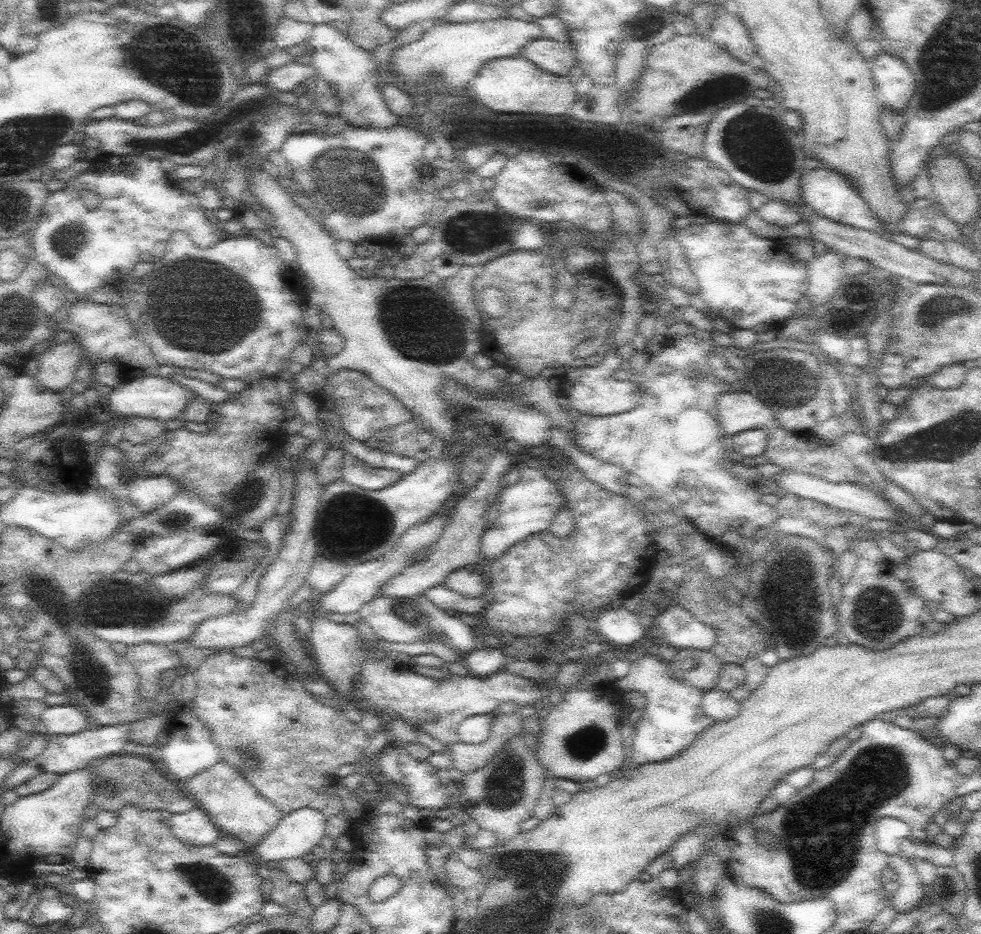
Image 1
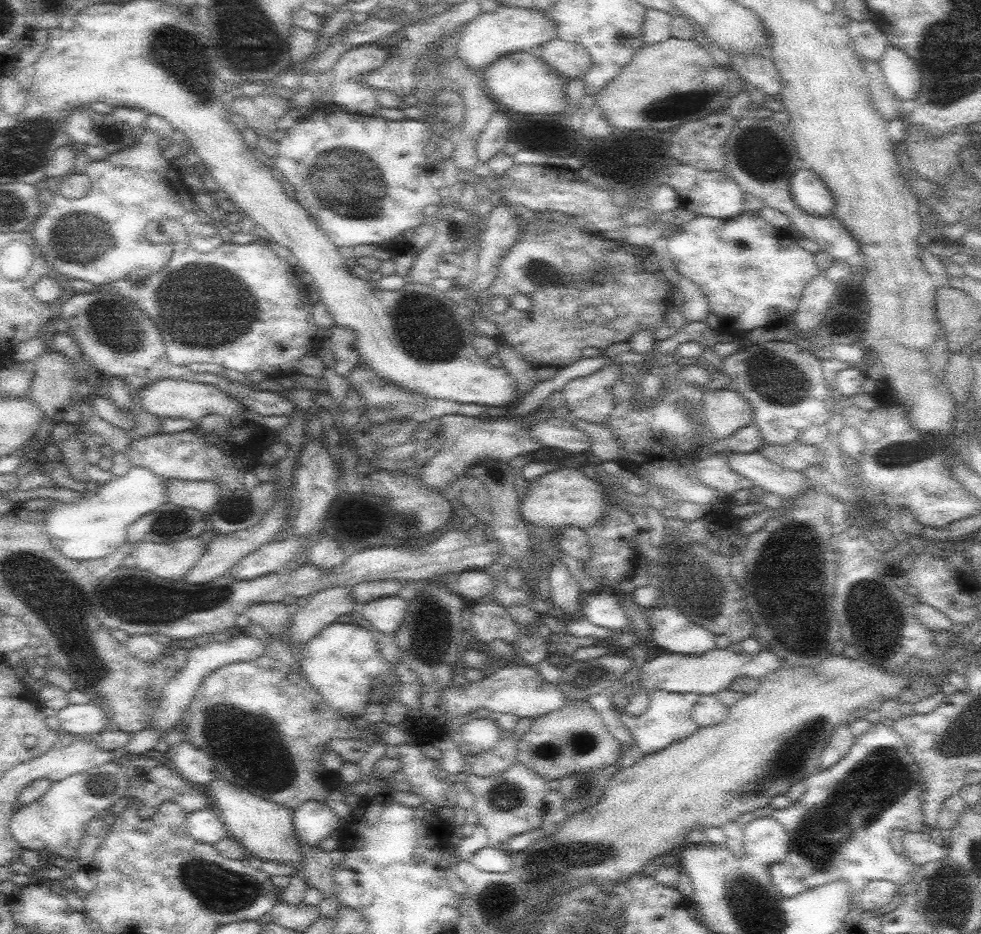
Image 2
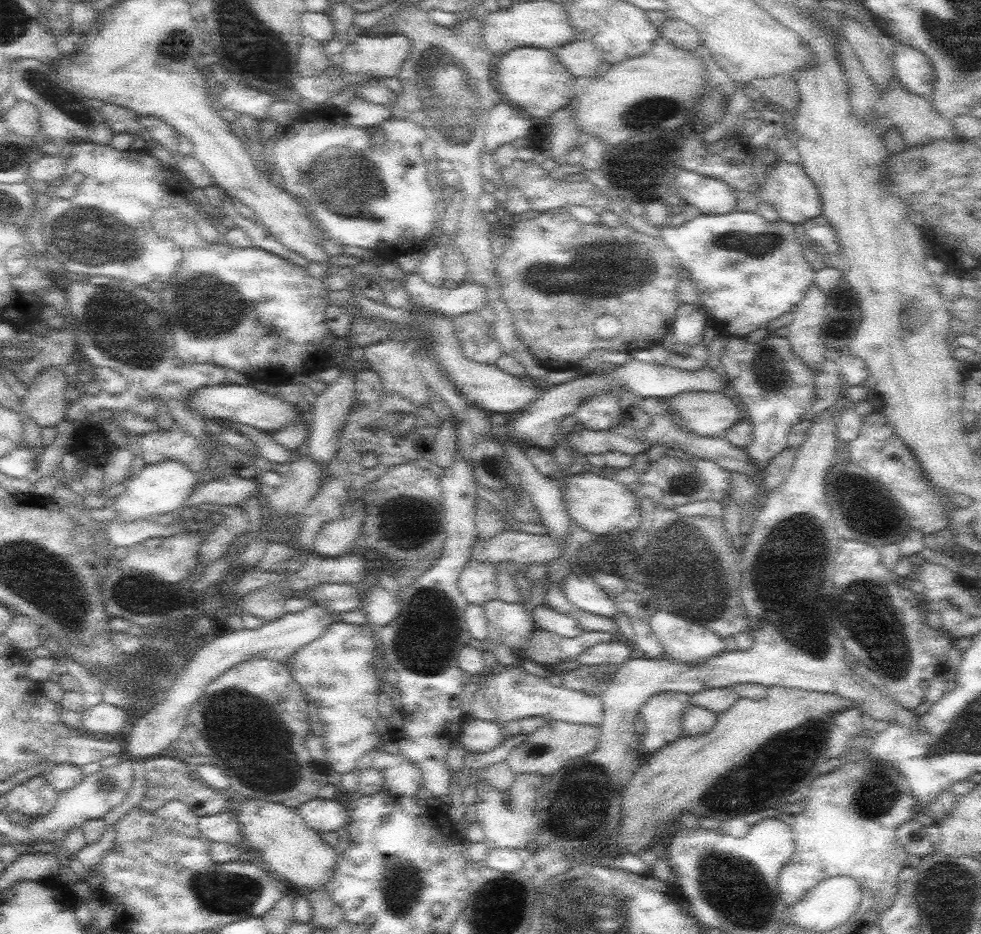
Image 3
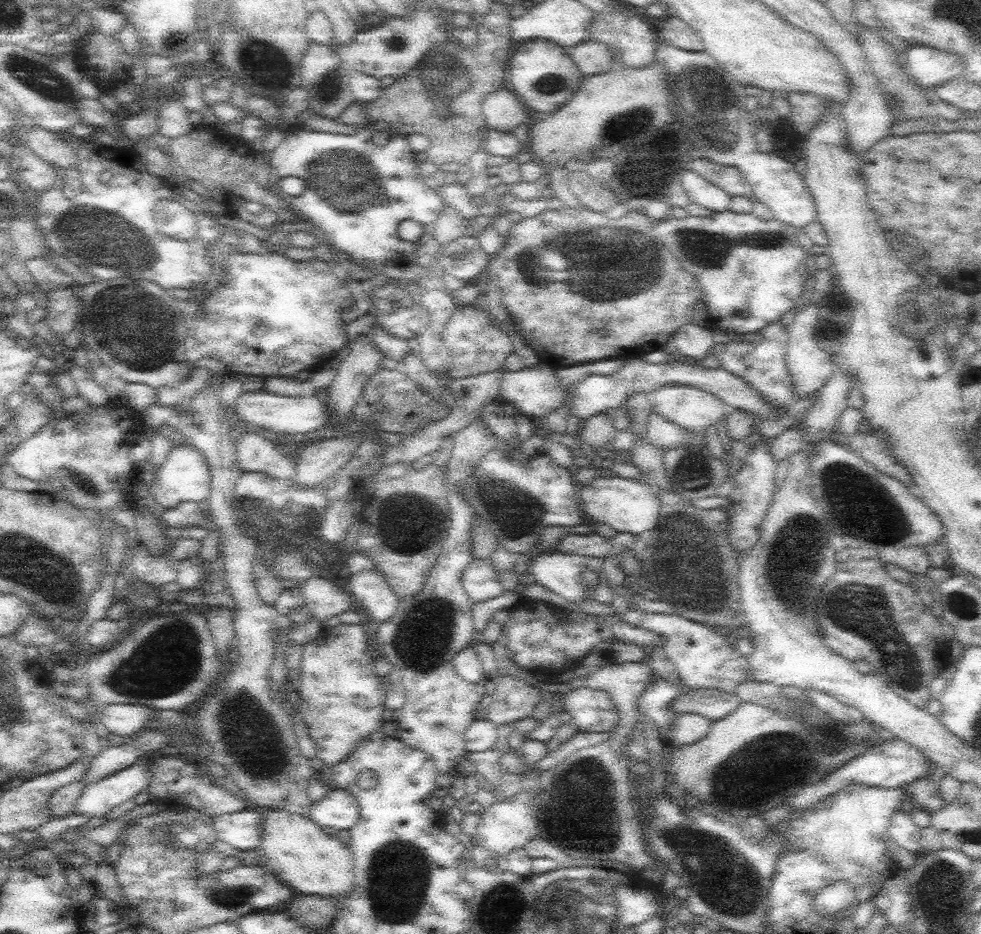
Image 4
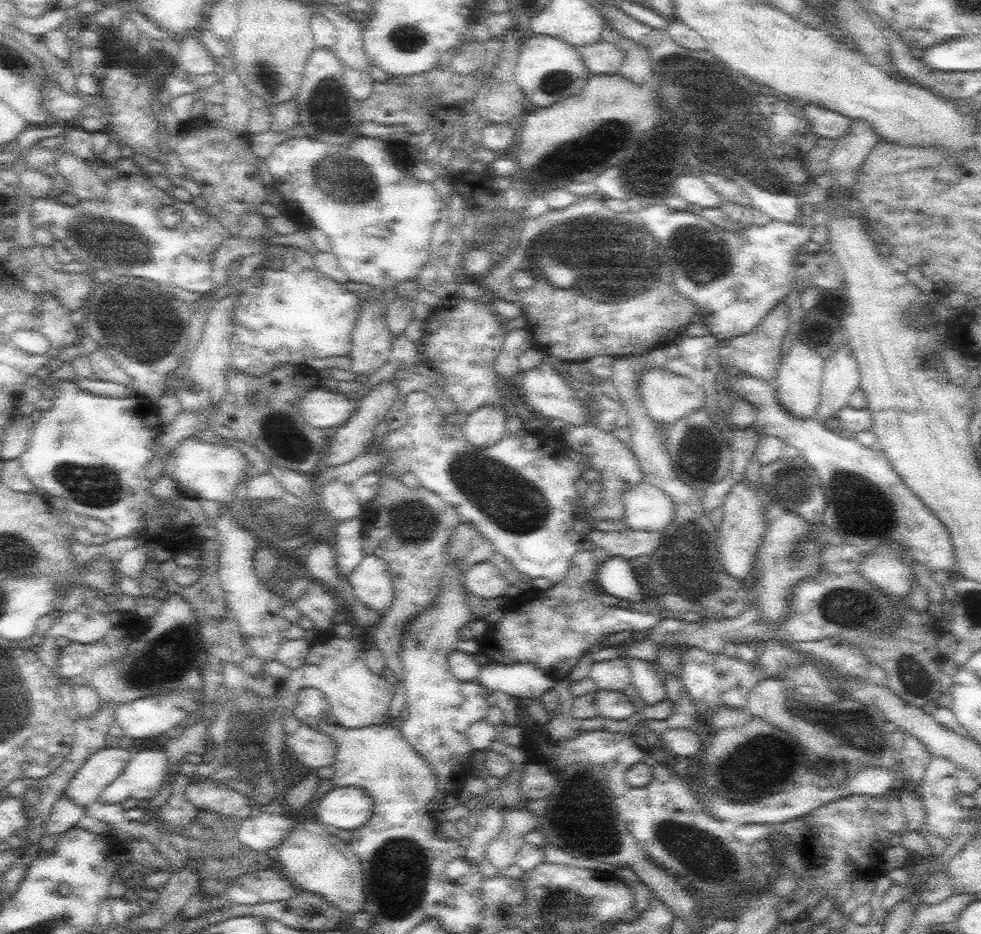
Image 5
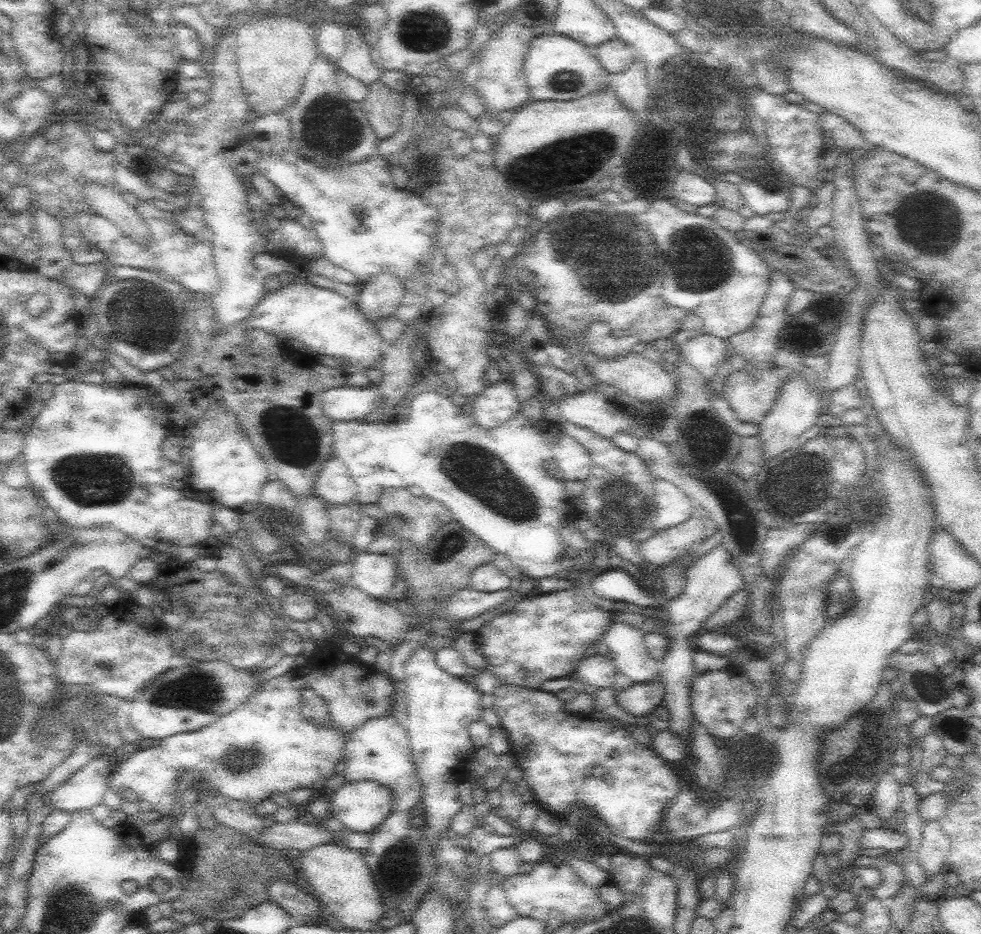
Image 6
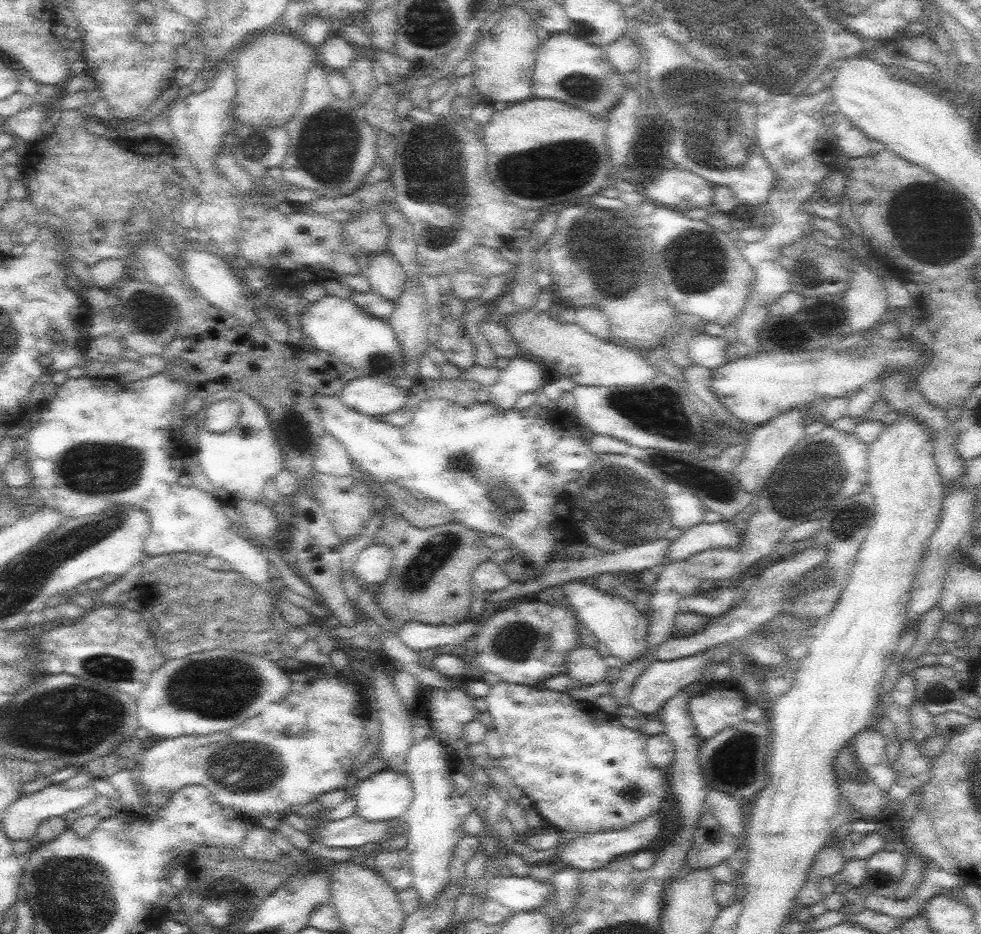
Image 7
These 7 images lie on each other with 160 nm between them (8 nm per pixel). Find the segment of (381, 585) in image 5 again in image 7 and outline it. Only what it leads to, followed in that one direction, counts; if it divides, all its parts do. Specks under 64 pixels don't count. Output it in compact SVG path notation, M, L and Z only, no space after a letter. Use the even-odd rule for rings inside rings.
M373 543L358 553L353 565L354 578L367 589L374 590L390 576L393 552L384 544Z

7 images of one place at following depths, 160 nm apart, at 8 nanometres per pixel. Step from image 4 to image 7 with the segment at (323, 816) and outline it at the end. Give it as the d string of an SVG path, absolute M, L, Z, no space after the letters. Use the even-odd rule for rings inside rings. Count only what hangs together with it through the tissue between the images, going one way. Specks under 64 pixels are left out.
M382 769L349 788L349 798L356 802L354 816L368 822L401 819L413 800L412 782L405 773Z

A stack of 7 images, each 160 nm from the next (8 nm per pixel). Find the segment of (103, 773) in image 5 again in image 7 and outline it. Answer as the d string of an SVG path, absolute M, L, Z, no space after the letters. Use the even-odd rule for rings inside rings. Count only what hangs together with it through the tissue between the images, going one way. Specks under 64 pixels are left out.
M84 766L74 778L70 778L66 782L52 784L34 794L22 795L2 816L4 833L12 841L27 840L34 842L37 828L44 820L50 819L52 816L65 817L66 814L74 812L74 810L86 808L88 804L96 802L96 798L100 795L95 788L95 779L87 766Z

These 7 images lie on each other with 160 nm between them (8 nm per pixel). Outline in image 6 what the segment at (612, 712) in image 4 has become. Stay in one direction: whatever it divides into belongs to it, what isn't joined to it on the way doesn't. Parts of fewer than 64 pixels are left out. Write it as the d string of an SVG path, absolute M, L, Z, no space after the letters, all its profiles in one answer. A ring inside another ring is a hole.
M658 675L649 683L632 683L617 693L618 704L632 716L646 716L664 702L665 688Z

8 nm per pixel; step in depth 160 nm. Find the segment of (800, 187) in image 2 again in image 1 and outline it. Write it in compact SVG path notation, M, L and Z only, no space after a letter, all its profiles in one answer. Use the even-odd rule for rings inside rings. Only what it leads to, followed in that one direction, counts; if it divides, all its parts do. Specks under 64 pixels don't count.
M820 166L819 168L808 169L803 173L801 180L801 198L809 204L821 217L829 218L844 224L855 226L856 228L871 230L886 235L890 240L909 248L910 250L921 250L919 238L902 234L897 230L896 225L886 226L873 213L868 203L862 198L861 192L853 185L853 180L849 176L844 176L841 172L836 172L831 168Z

